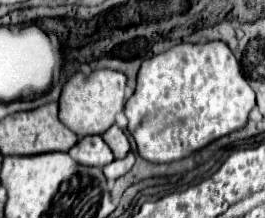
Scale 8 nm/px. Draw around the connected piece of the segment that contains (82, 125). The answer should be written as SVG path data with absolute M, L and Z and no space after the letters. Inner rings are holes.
M96 70L92 74L76 72L62 88L60 96L60 120L68 126L78 138L90 134L104 134L114 122L116 114L124 110L124 88L126 76L114 70Z

